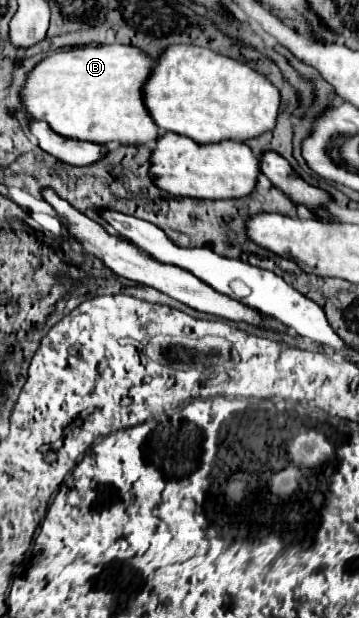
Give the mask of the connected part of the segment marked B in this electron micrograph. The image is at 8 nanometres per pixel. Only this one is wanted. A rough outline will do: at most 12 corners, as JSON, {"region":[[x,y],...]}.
{"region":[[131,45],[47,55],[19,91],[67,139],[133,145],[153,59]]}

